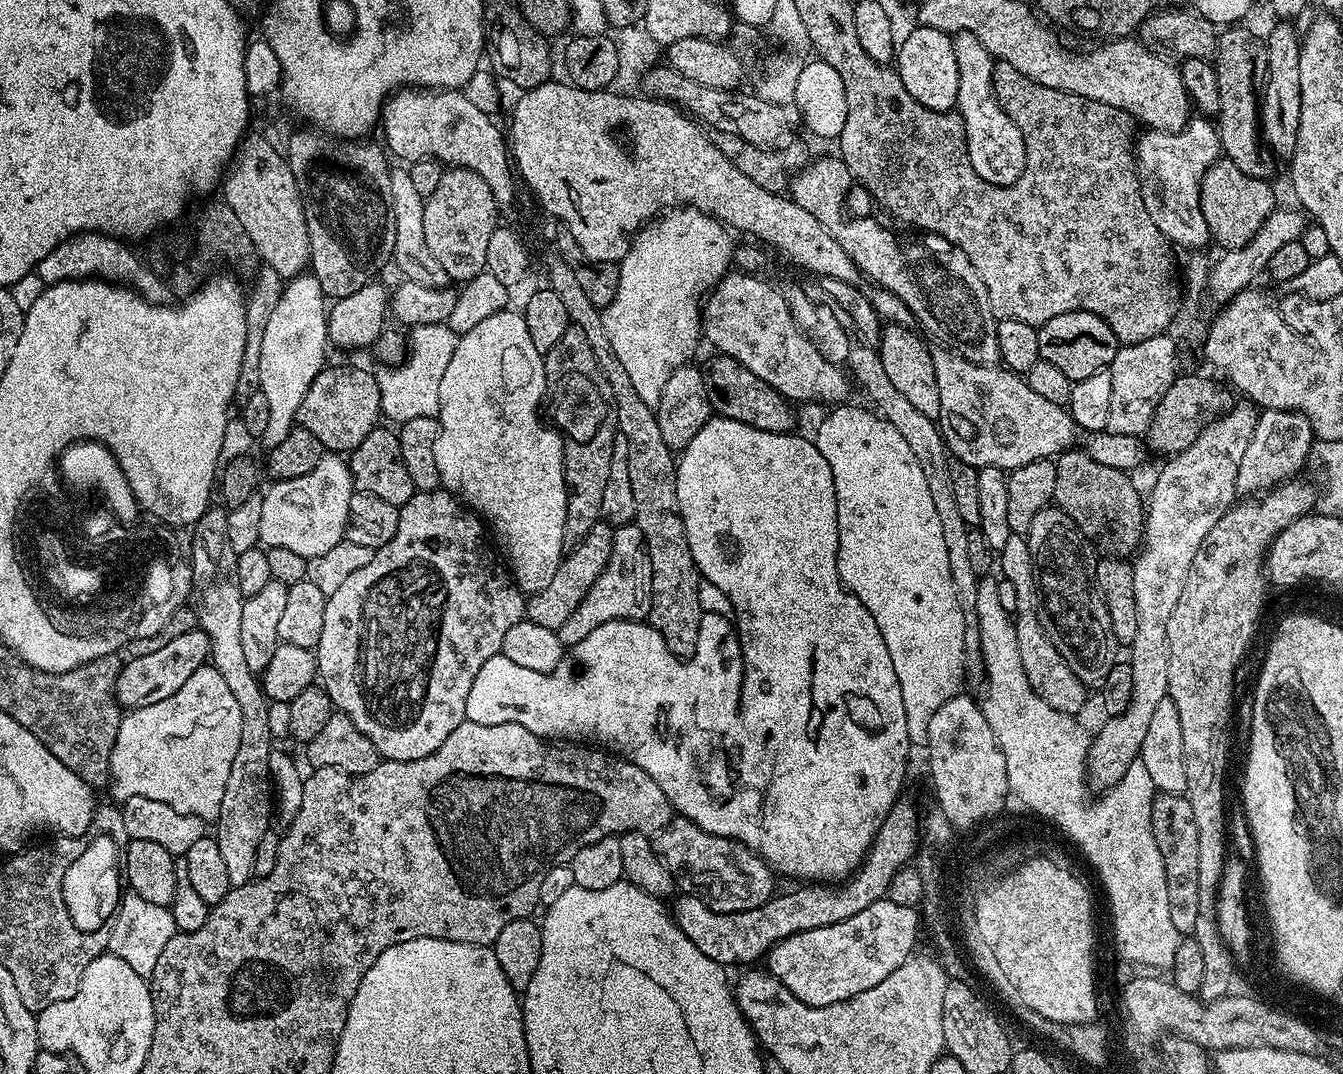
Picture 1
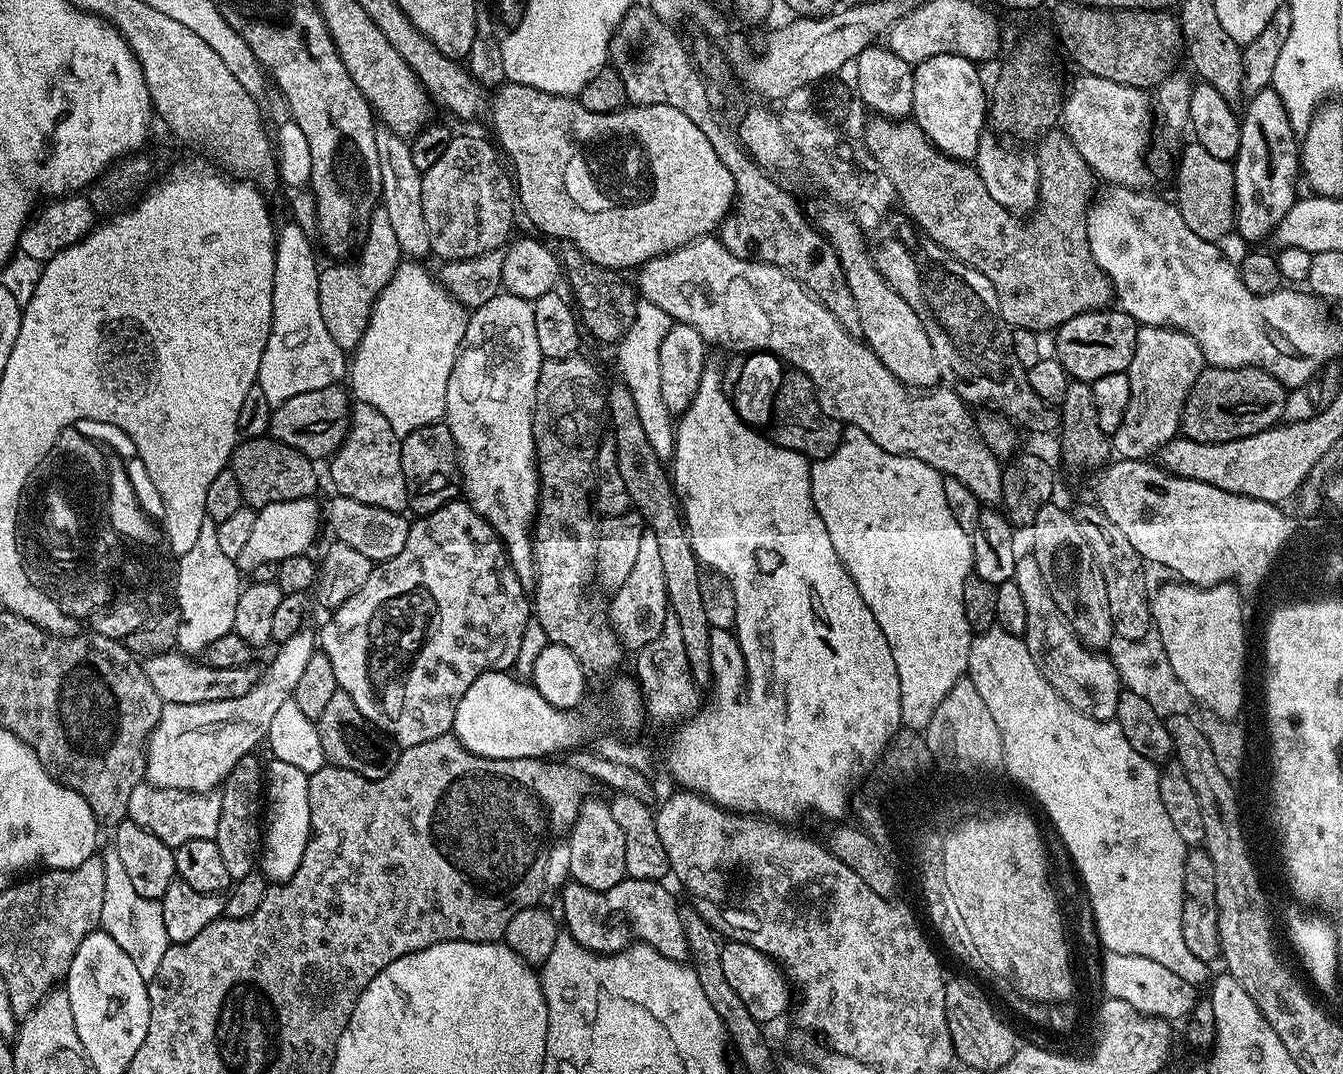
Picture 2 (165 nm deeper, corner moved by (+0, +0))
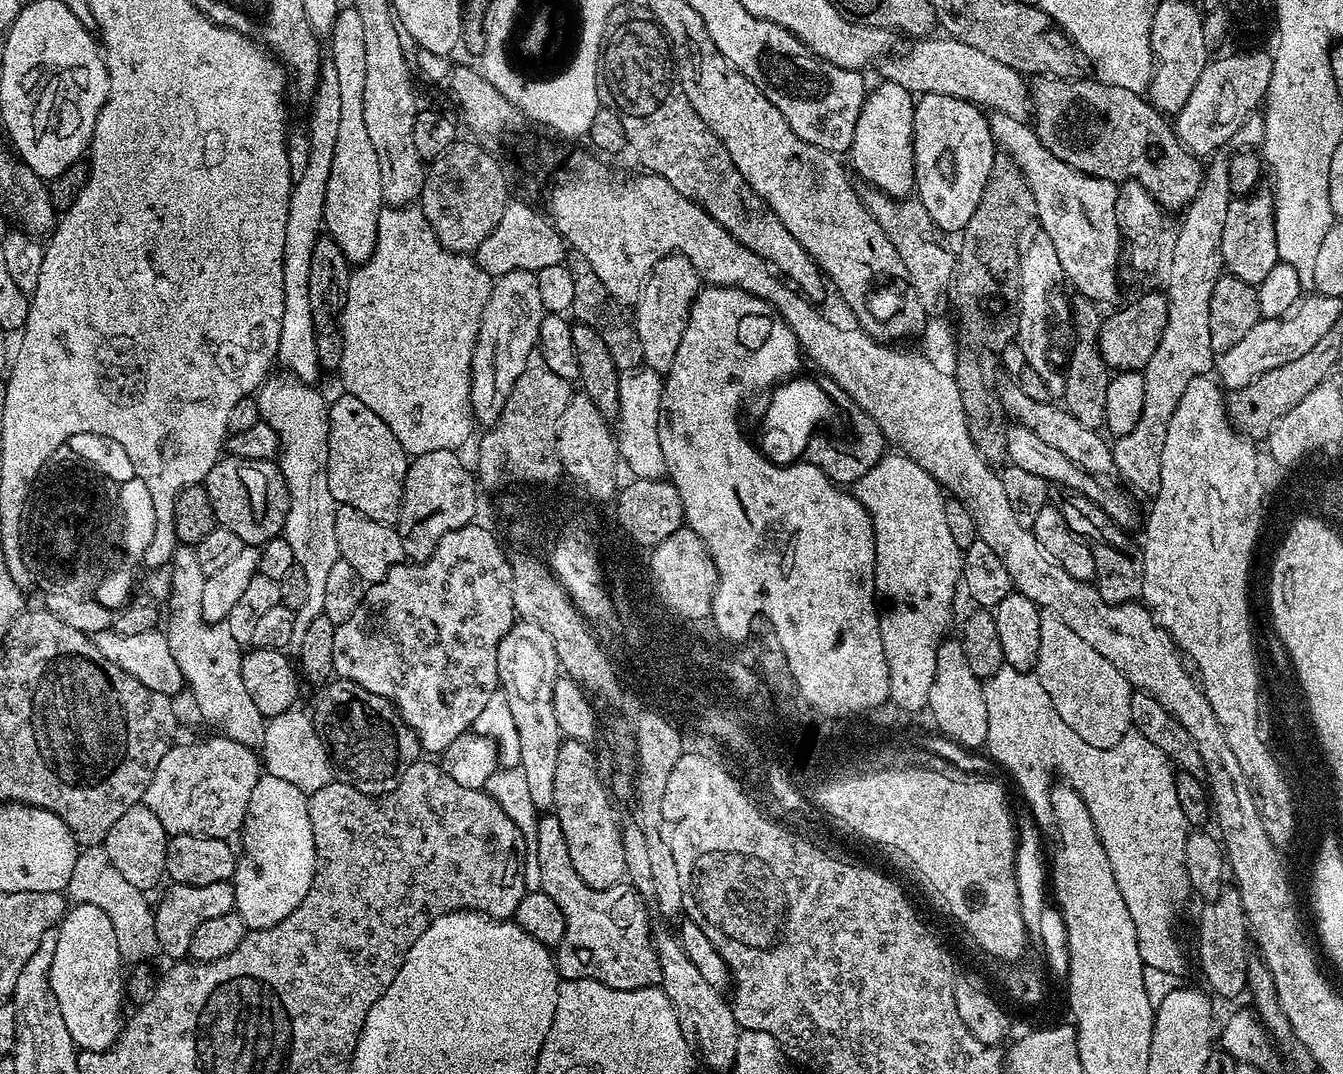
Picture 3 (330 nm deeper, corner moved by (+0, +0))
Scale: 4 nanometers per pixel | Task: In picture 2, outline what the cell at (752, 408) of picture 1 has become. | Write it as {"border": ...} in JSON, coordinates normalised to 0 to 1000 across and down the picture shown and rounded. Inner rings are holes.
{"border":[[[592,345],[583,347],[583,358],[577,372],[577,383],[573,394],[574,409],[580,417],[591,419],[602,426],[602,429],[614,428],[625,415],[627,399],[620,388],[616,387],[603,352]]]}

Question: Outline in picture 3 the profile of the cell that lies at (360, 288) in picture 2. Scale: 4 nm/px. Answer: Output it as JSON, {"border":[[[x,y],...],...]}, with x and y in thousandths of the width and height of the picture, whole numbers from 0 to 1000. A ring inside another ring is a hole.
{"border":[[[256,6],[244,31],[246,36],[246,58],[252,70],[252,82],[254,88],[254,113],[252,117],[252,129],[249,133],[249,147],[246,149],[246,167],[243,170],[243,188],[241,189],[242,215],[249,222],[261,247],[274,243],[281,227],[281,212],[283,199],[286,195],[285,153],[281,137],[278,136],[276,123],[273,118],[272,94],[273,82],[273,38],[270,33],[270,20],[268,11],[264,6]]]}

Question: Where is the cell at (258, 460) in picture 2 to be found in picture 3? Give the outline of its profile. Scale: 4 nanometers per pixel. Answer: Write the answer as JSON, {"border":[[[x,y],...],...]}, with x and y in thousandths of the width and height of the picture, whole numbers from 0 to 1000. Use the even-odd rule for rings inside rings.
{"border":[[[168,423],[157,435],[150,450],[156,461],[162,487],[174,494],[183,508],[194,509],[211,494],[215,477],[215,456],[205,429]]]}

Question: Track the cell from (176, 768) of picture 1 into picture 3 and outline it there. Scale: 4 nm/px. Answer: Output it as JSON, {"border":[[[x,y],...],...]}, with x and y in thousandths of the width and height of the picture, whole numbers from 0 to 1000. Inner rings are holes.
{"border":[[[217,348],[211,349],[203,349],[197,354],[190,366],[190,371],[192,374],[194,392],[203,399],[210,414],[207,422],[207,433],[215,456],[215,477],[213,479],[210,500],[213,505],[216,505],[220,521],[220,528],[227,532],[229,545],[231,545],[228,561],[220,570],[217,600],[223,601],[225,594],[228,594],[228,587],[230,586],[231,579],[234,579],[234,575],[241,572],[243,542],[246,539],[246,530],[249,528],[249,523],[254,520],[252,512],[252,501],[249,498],[249,479],[252,470],[250,465],[246,460],[246,453],[244,452],[245,373],[243,372],[241,373],[241,367],[237,363],[238,360],[229,358],[227,354],[223,354],[221,350]]]}

